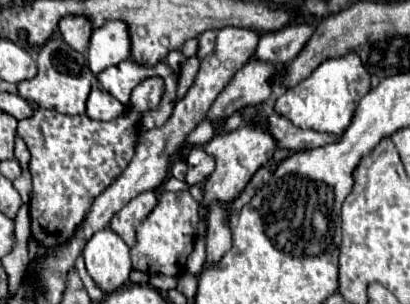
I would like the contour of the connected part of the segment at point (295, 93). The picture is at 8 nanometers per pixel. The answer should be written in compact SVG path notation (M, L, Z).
M355 53L323 61L307 79L291 87L275 103L275 111L301 129L315 129L321 133L343 135L353 121L359 99L371 91L369 73Z

